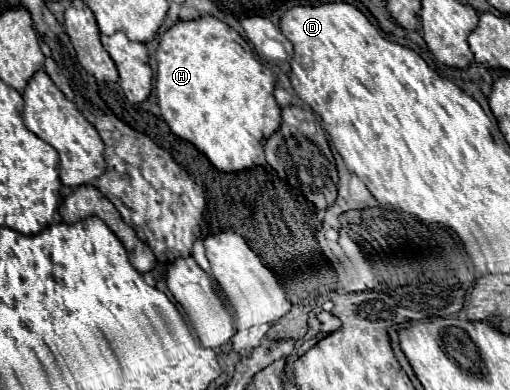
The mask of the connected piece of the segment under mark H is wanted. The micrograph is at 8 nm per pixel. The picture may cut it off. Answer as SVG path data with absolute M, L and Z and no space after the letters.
M214 16L180 20L160 36L156 62L158 106L176 136L192 142L222 172L238 172L264 164L264 142L280 124L280 106L272 96L274 74L262 66L248 42L234 28Z

